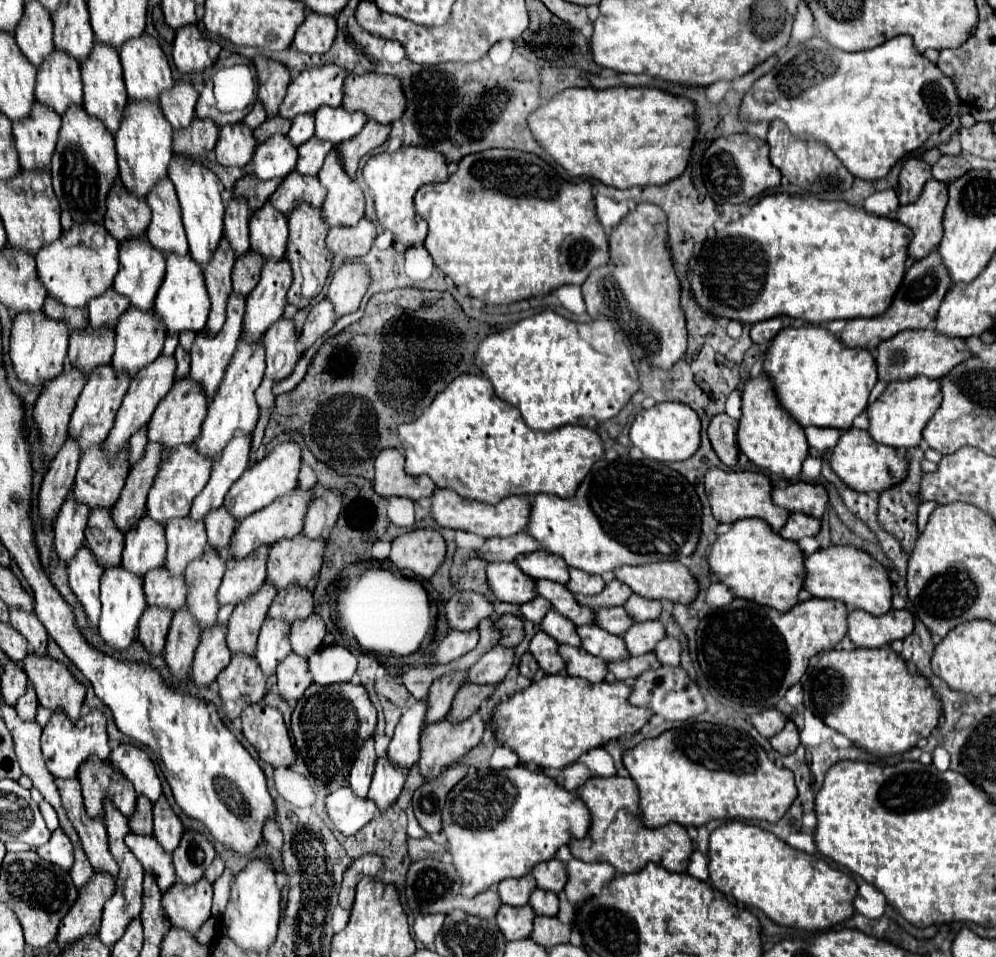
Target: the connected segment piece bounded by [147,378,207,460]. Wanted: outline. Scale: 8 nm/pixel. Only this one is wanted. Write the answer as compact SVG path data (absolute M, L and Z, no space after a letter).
M187 378L179 380L173 384L171 392L163 398L163 402L159 402L159 408L155 410L155 416L151 418L149 428L147 428L147 440L161 444L163 460L167 460L169 454L177 446L193 444L199 438L205 414L207 414L207 400L203 400L203 396L199 396L199 392L195 392L195 388L191 388L191 382Z

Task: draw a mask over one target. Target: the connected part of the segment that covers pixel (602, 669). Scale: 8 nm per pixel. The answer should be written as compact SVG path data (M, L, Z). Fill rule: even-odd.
M559 646L559 654L565 660L565 670L569 676L579 676L589 682L601 682L607 674L605 660L599 660L589 652L583 652L583 648Z

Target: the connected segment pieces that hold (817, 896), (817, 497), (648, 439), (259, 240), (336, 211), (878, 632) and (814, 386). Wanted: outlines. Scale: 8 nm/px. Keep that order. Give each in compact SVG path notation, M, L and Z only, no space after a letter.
M737 820L721 824L709 836L707 854L711 886L739 904L759 908L775 924L823 930L853 916L855 880L831 868L819 854L799 852L771 832Z
M793 482L785 488L775 488L773 504L789 510L789 512L801 512L813 518L821 518L827 508L827 492L823 486L811 484L811 482Z
M663 402L663 404L655 404L649 410L641 410L635 416L629 430L629 440L649 460L679 462L691 458L697 452L701 442L699 430L701 430L701 422L695 410L691 410L687 404L681 402Z
M267 202L249 220L251 250L263 260L283 260L287 248L287 218Z
M335 150L327 156L317 178L327 188L321 212L323 222L329 228L355 226L363 218L363 208L365 208L363 192L343 172L343 168L339 168L339 160L335 160Z
M853 610L847 616L847 636L857 648L879 648L893 640L903 640L913 630L913 616L907 610L889 610L883 616L869 616Z
M801 326L801 328L785 328L771 340L763 370L767 378L771 378L777 398L781 406L795 418L803 428L819 426L819 428L839 428L847 430L853 424L853 418L859 416L867 408L869 394L877 382L877 364L867 350L845 348L835 334L821 326Z

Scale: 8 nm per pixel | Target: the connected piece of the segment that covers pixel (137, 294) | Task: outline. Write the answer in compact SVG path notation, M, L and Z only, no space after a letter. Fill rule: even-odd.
M131 240L131 244L121 244L119 248L119 272L115 276L113 290L129 300L129 304L141 312L153 308L157 290L165 278L165 256L155 252L147 240Z

